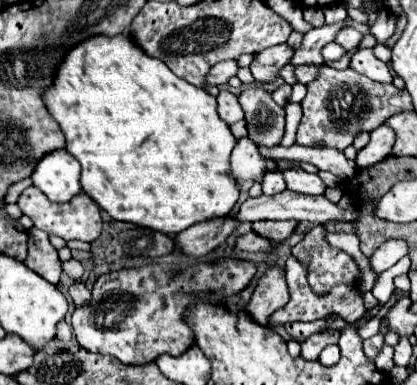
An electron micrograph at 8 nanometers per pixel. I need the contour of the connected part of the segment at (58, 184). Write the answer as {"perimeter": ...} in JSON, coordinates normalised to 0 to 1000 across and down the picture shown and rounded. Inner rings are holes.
{"perimeter":[[[158,390],[120,395],[96,416],[82,457],[82,483],[96,488],[125,525],[168,525],[177,504],[192,504],[192,426]]]}

